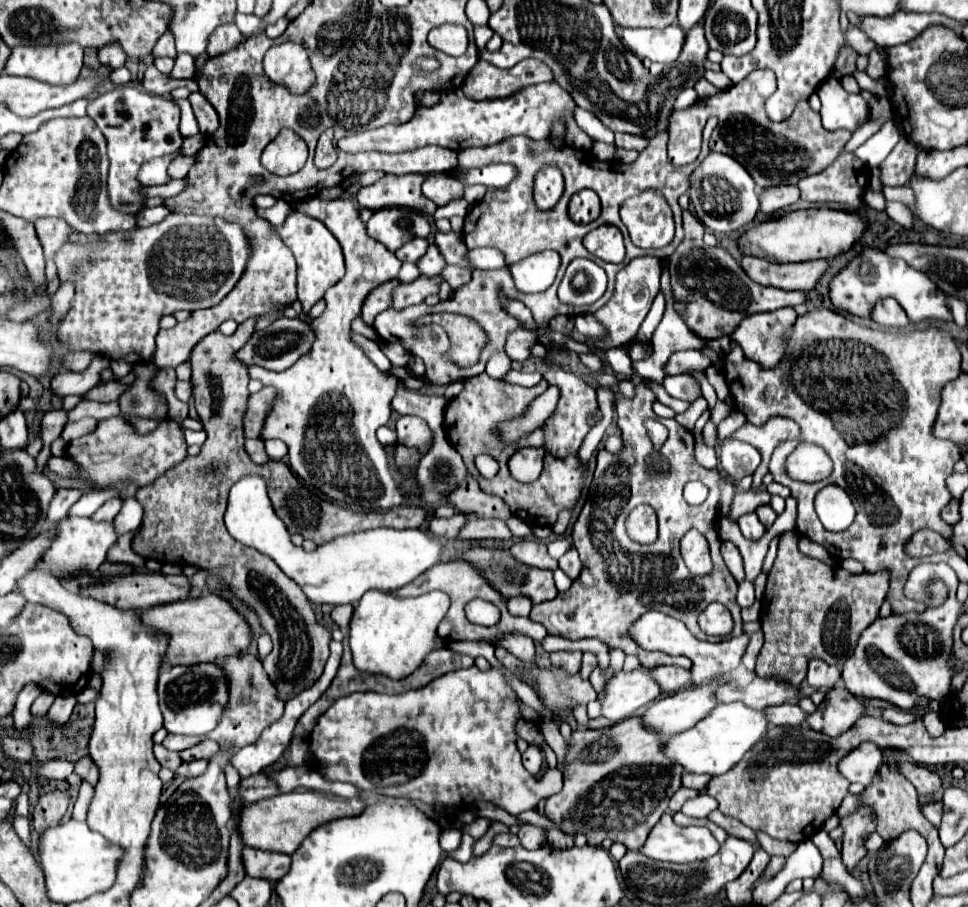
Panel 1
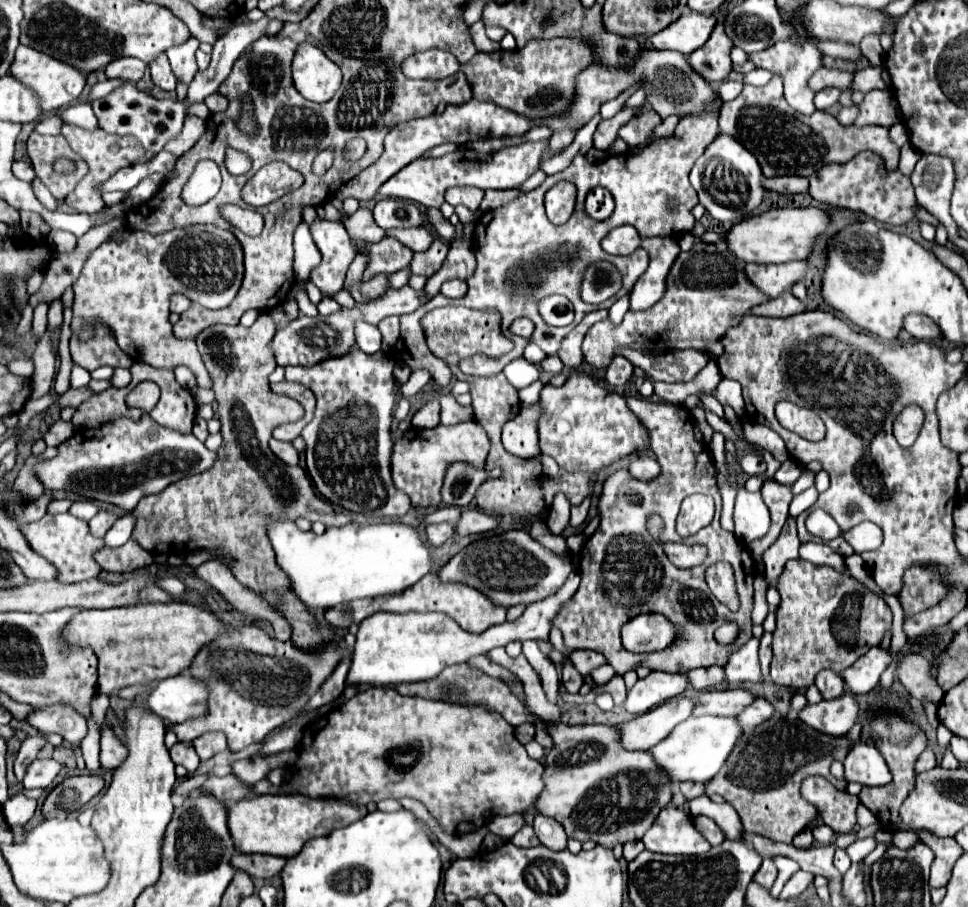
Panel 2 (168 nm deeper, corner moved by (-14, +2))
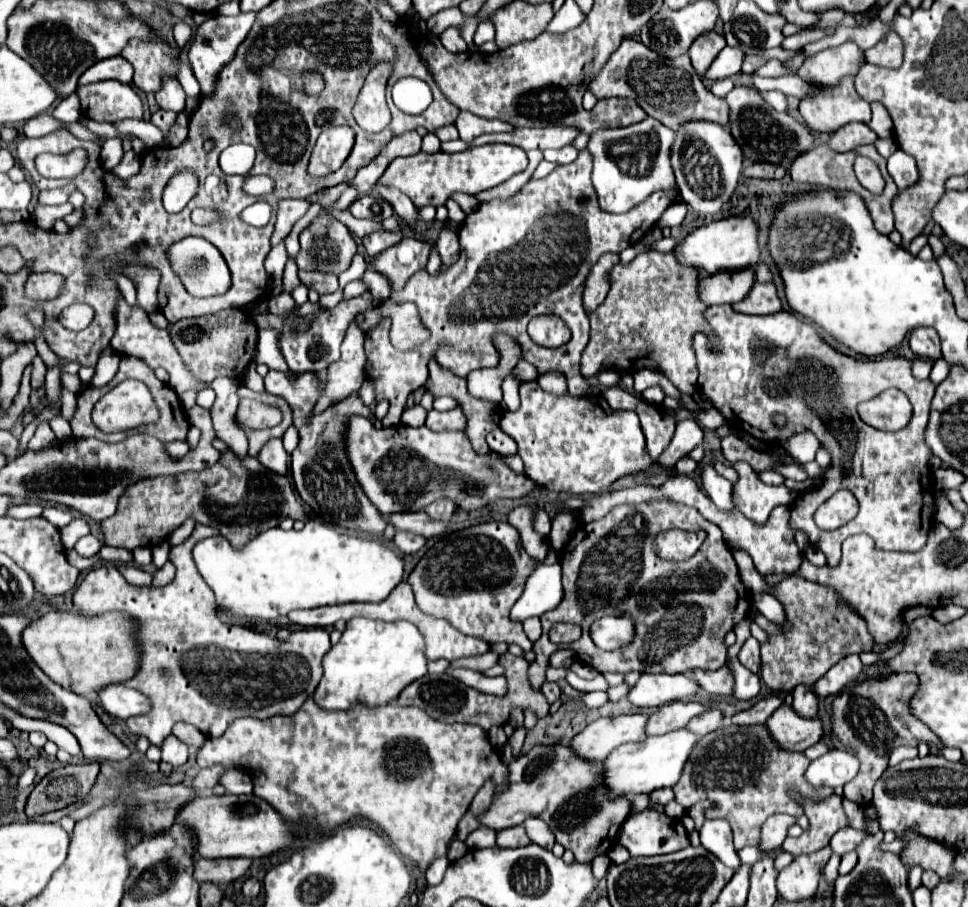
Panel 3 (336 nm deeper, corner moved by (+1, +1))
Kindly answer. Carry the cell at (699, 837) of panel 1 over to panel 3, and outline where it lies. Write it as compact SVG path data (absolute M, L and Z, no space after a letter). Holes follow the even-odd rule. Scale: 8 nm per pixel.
M647 808L625 820L619 830L619 844L625 846L631 856L659 856L689 846L689 834L681 820Z

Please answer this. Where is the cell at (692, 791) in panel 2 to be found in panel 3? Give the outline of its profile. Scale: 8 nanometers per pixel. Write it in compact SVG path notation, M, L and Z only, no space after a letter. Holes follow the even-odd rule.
M661 788L661 790L655 790L651 794L651 806L657 806L657 804L667 804L673 800L673 790L671 788Z

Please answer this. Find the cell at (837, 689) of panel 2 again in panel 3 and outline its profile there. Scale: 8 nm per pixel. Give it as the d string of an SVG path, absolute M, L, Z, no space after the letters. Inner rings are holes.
M801 684L791 694L793 694L793 708L797 710L797 714L809 716L809 718L817 714L817 710L819 710L819 698L817 698L813 686Z

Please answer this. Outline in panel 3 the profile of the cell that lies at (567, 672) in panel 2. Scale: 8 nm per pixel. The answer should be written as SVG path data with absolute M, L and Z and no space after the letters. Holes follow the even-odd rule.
M545 681L541 687L542 694L545 694L545 698L549 700L549 704L553 704L559 696L561 696L561 690L559 690L559 686L557 684L553 684L553 682Z

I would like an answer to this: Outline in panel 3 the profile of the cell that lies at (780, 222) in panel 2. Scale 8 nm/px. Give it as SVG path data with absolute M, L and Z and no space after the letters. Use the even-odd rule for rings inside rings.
M731 216L693 230L687 238L681 240L681 244L675 248L675 254L679 262L701 268L709 274L721 270L753 268L761 262L761 250L757 238L759 238L759 228L751 216Z

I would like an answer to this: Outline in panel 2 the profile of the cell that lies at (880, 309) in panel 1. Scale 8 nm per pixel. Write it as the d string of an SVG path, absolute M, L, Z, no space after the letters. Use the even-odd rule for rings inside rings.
M912 315L908 317L908 321L904 323L904 329L914 335L916 339L940 339L942 331L940 327L926 315Z

